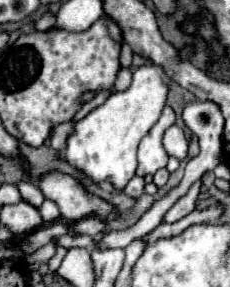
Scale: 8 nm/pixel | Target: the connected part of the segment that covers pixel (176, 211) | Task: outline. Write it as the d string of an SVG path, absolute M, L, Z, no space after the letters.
M197 181L191 189L189 189L189 193L181 199L181 201L177 201L169 211L167 211L167 215L165 215L165 223L175 223L175 221L179 221L179 219L183 219L185 215L189 215L193 209L195 209L195 199L197 199L197 195L199 195L199 185L201 185L201 181Z

